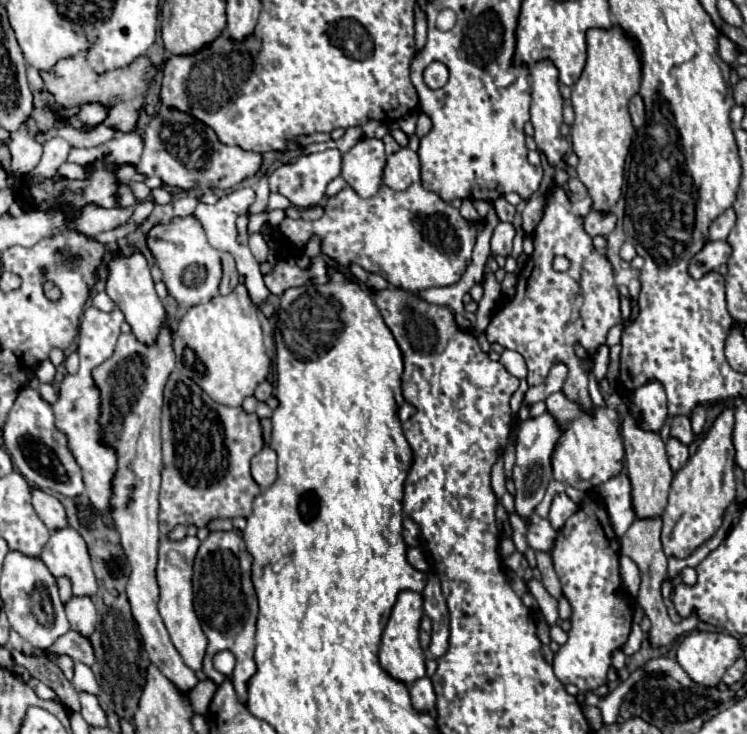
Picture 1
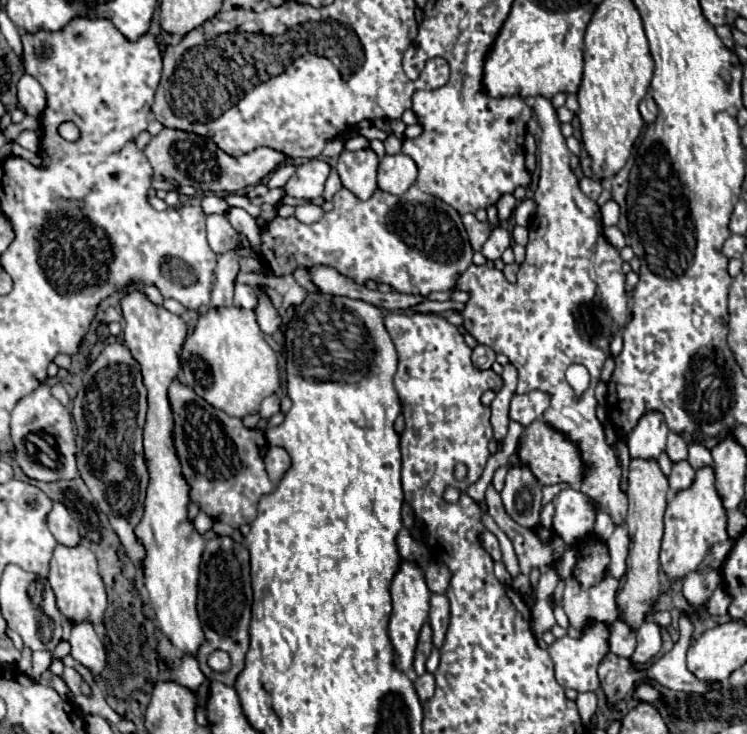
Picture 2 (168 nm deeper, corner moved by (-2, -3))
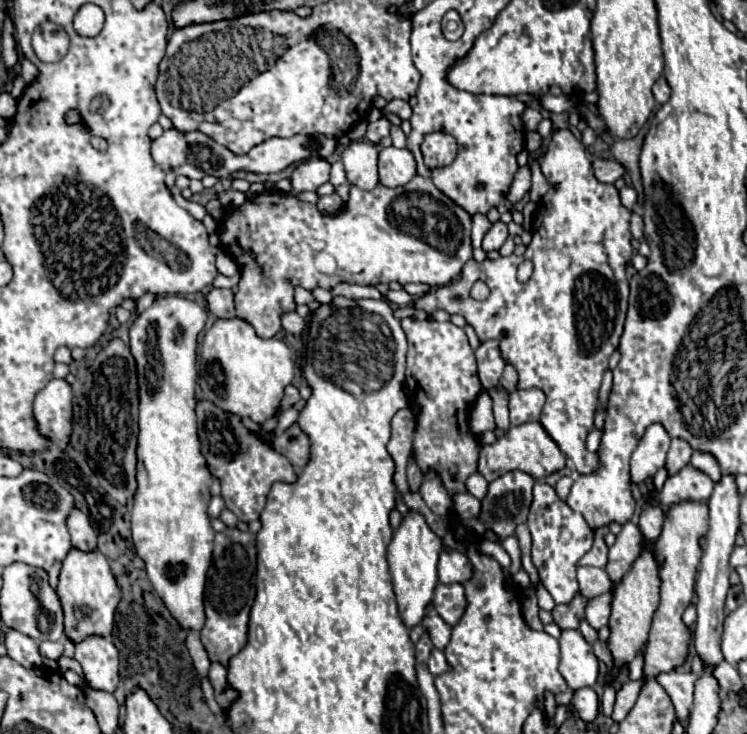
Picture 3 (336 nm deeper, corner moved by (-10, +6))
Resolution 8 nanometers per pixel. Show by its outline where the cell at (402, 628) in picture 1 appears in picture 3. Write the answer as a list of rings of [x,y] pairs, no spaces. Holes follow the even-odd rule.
[[[409,510],[399,528],[393,532],[393,540],[387,548],[387,562],[393,576],[393,590],[397,596],[399,614],[407,628],[421,624],[425,616],[425,606],[433,600],[433,592],[438,582],[437,564],[443,550],[441,538],[427,526],[425,516]]]

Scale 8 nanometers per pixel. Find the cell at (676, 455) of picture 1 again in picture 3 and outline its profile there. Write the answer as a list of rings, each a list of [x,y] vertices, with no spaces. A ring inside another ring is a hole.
[[[685,466],[677,476],[667,478],[663,490],[657,494],[657,504],[671,506],[679,504],[683,500],[695,500],[695,502],[707,502],[713,492],[713,480],[705,476],[703,472]]]

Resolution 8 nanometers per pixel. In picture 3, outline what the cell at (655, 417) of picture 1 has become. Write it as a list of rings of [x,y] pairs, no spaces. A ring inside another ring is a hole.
[[[651,424],[631,456],[631,482],[641,488],[647,478],[651,478],[659,468],[663,468],[669,444],[671,438],[665,428],[661,424]]]

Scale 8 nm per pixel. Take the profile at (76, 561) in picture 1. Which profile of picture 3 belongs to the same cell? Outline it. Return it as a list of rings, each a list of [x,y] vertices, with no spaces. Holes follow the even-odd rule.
[[[73,548],[67,554],[59,574],[57,596],[61,600],[63,614],[65,614],[65,636],[73,644],[77,644],[79,640],[85,640],[87,636],[107,636],[107,638],[111,636],[113,616],[121,600],[121,590],[111,574],[109,562],[99,550],[81,552]]]

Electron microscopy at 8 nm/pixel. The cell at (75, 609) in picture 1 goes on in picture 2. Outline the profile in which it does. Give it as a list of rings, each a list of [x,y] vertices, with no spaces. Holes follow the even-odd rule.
[[[81,621],[73,625],[71,637],[71,655],[81,661],[85,667],[91,669],[95,679],[99,679],[99,673],[105,667],[105,649],[103,643],[99,641],[93,625],[89,621]]]

